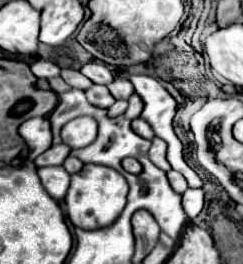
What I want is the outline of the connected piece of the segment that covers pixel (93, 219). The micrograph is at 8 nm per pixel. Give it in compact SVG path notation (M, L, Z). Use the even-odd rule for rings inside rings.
M91 163L83 165L79 173L71 175L71 185L65 197L69 221L79 229L101 229L101 227L113 225L119 219L119 213L123 213L125 209L127 189L129 187L125 177L115 169L91 165Z

